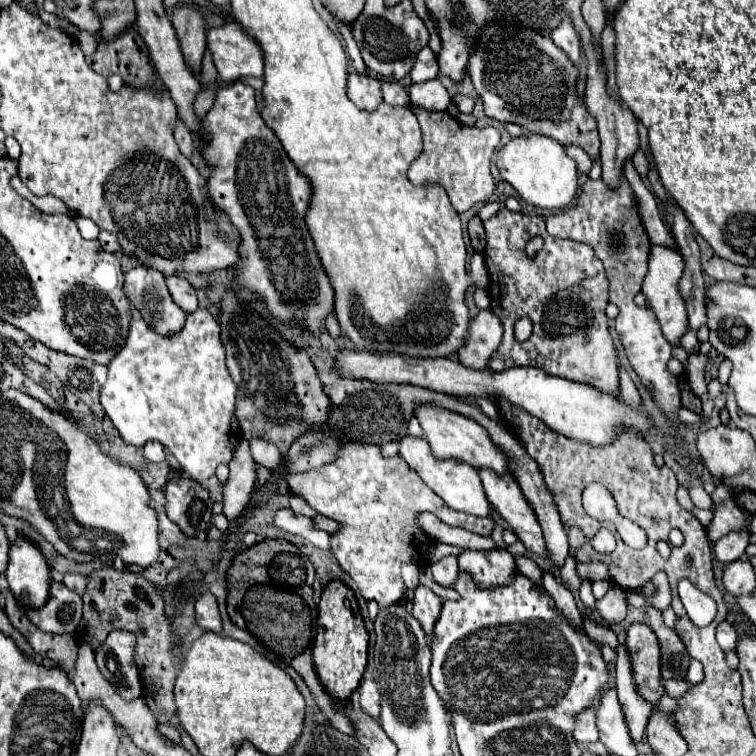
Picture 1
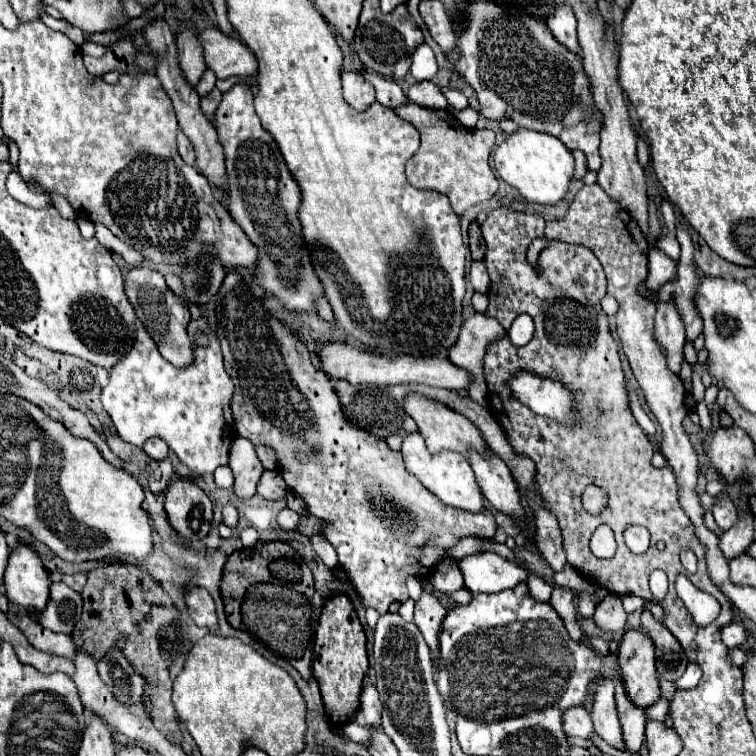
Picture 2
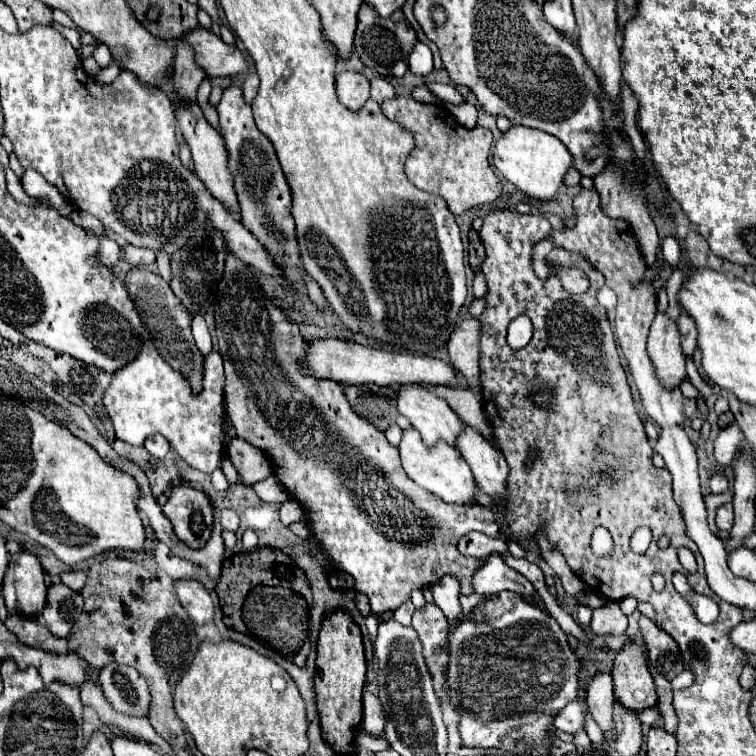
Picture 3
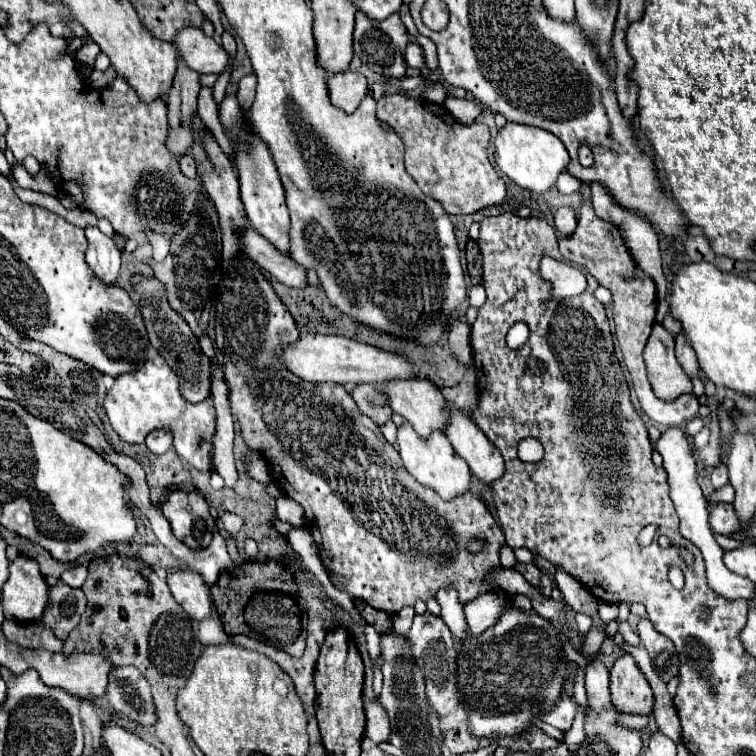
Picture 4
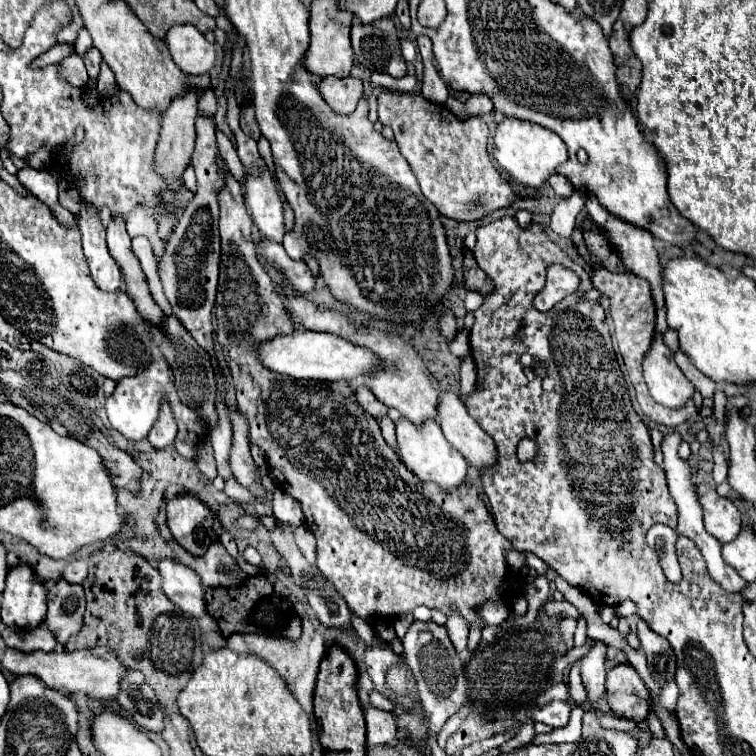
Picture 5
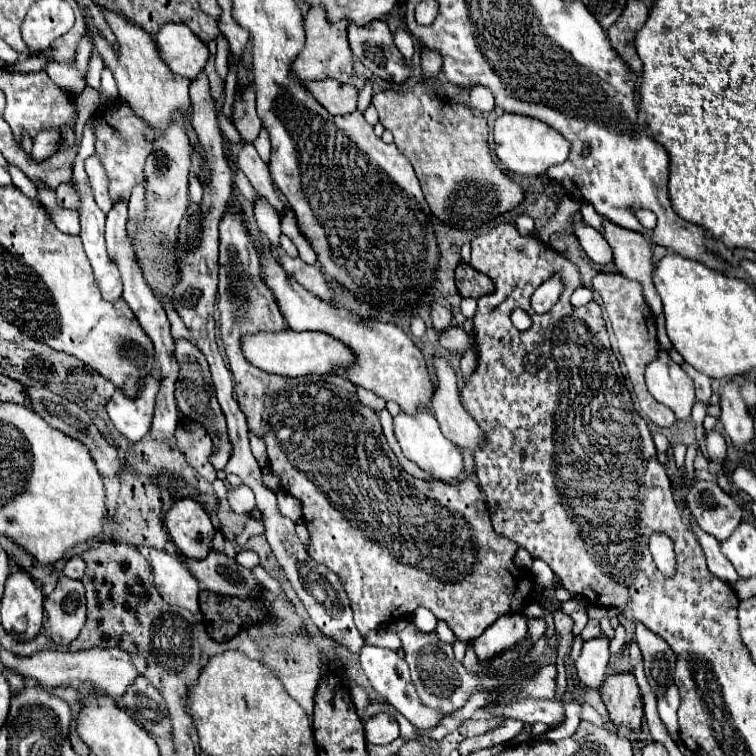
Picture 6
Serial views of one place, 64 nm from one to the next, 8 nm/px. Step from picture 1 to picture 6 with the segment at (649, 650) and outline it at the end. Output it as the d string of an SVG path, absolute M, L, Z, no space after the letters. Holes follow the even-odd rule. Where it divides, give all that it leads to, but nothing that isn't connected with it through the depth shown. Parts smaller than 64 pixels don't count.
M632 672L606 676L600 692L610 712L610 720L618 728L630 728L630 730L640 728L644 718L644 702Z

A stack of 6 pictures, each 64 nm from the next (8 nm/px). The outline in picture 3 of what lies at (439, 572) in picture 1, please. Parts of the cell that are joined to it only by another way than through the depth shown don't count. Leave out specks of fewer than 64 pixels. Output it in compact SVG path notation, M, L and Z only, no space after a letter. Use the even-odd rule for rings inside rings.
M444 574L434 586L432 586L432 594L434 594L434 602L444 610L448 622L456 622L456 618L460 618L462 608L458 602L460 596L460 582L458 578L454 578L452 574Z

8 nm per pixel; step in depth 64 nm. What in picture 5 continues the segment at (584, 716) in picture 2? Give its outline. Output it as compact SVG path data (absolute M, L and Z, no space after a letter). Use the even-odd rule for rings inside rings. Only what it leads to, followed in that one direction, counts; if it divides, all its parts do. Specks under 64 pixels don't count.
M552 700L548 704L544 704L542 708L536 708L532 718L536 722L542 722L542 724L548 724L552 728L564 728L570 720L570 702L562 702L562 700Z

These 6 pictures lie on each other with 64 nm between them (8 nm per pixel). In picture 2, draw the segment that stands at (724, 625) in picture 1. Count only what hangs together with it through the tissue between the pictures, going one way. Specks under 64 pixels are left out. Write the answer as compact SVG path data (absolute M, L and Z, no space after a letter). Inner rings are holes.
M730 624L730 626L722 626L720 630L720 638L728 648L734 646L742 646L746 642L746 628L742 624Z

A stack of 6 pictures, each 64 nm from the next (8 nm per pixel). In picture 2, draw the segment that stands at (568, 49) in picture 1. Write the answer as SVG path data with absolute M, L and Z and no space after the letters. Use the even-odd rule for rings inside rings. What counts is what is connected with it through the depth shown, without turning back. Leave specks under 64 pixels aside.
M558 6L554 16L548 18L548 28L564 48L568 48L572 54L580 52L576 38L576 18L570 6Z

